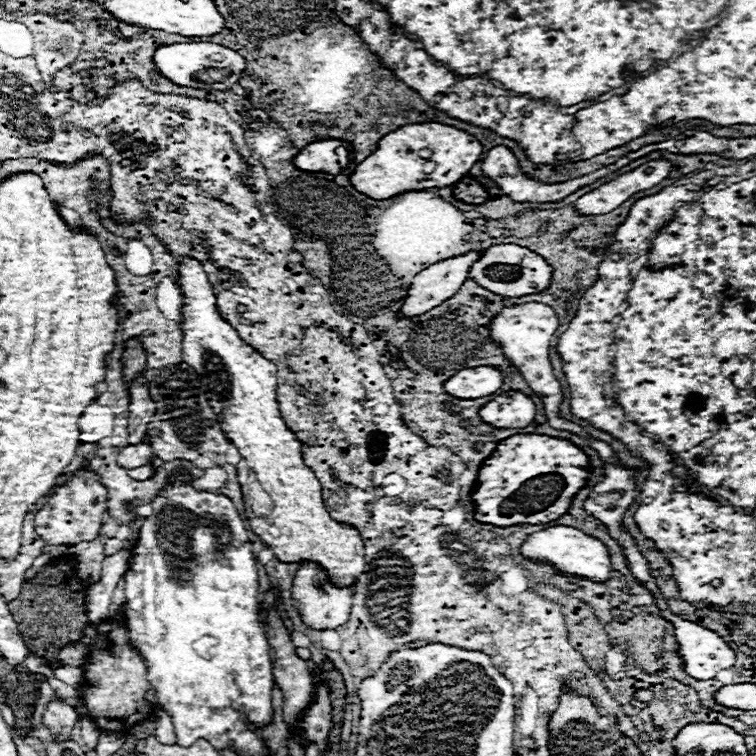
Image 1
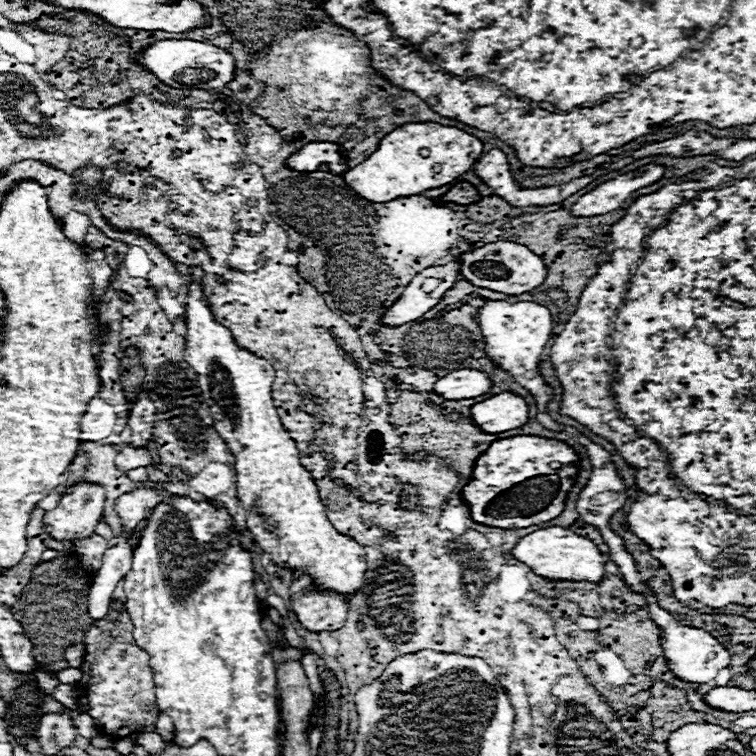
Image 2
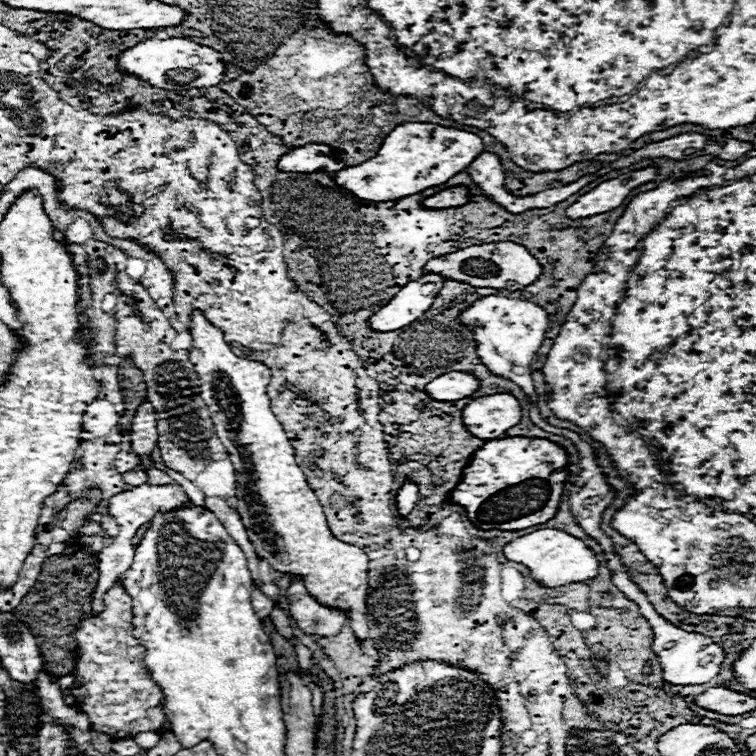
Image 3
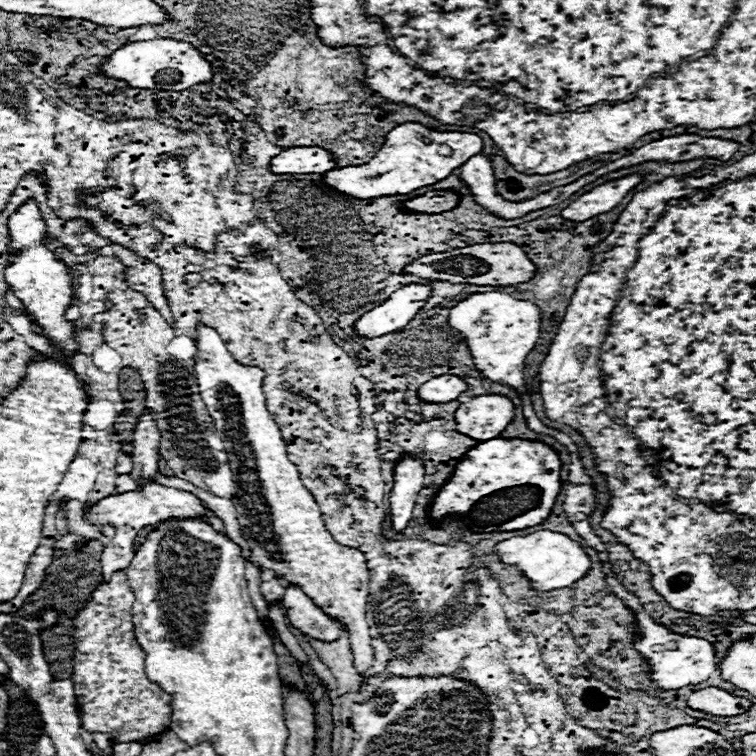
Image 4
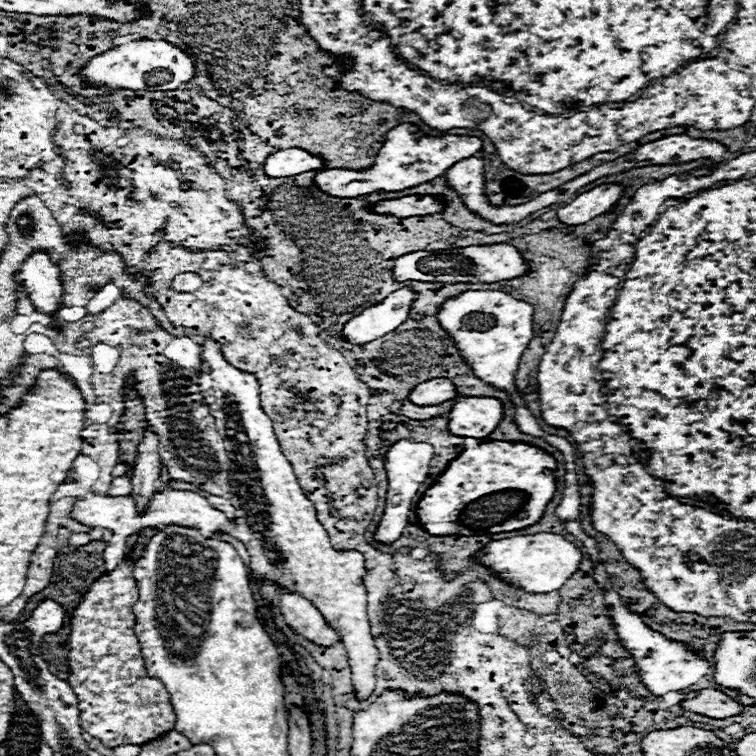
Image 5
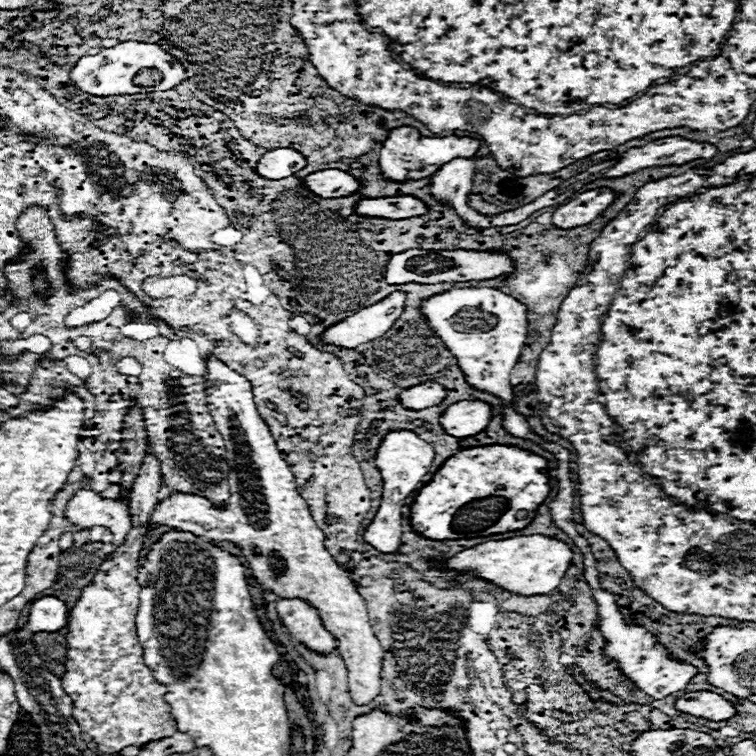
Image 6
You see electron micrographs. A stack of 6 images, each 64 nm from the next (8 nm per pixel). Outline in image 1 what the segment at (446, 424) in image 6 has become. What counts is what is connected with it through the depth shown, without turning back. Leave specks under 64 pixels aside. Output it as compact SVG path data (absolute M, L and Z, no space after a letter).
M510 390L486 402L478 414L492 428L526 428L536 416L536 406L526 394Z

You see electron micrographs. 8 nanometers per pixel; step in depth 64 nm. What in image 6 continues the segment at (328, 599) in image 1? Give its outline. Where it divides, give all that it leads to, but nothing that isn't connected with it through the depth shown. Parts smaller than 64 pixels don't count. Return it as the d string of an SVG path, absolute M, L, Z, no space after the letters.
M300 598L278 600L278 616L288 634L316 654L330 654L336 648L336 638L324 630L318 612Z

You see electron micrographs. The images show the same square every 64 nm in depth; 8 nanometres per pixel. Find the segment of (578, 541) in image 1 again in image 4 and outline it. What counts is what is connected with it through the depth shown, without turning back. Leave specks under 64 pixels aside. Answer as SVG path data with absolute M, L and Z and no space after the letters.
M540 530L534 534L502 540L494 548L500 562L506 566L518 566L518 570L530 580L530 586L538 592L566 588L572 582L576 582L580 576L584 576L590 568L590 558L586 556L584 548L560 532Z

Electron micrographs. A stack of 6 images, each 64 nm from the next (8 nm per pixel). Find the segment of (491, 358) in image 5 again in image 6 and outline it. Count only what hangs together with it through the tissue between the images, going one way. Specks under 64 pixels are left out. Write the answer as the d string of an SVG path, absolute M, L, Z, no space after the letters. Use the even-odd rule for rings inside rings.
M452 288L422 300L420 306L428 328L444 342L474 390L488 394L510 392L508 376L518 362L520 350L528 336L526 306L496 288ZM472 330L472 332L458 332ZM486 330L486 332L482 332Z

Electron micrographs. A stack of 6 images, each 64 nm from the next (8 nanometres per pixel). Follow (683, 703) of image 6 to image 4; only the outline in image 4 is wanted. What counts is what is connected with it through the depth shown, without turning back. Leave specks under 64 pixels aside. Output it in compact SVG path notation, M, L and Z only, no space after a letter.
M712 686L692 692L686 702L688 702L688 708L700 710L700 712L706 712L712 716L738 716L750 708L750 702L746 698L732 696L720 688L712 688Z

